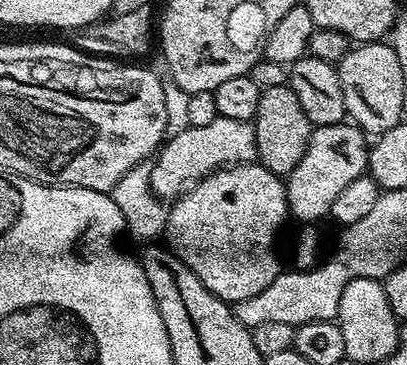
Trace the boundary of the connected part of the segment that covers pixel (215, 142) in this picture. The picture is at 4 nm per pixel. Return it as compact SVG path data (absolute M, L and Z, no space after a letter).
M215 115L208 123L195 123L174 132L162 144L151 168L151 191L160 200L171 201L206 175L223 167L236 167L238 163L254 163L258 158L254 122L232 121L229 117Z

